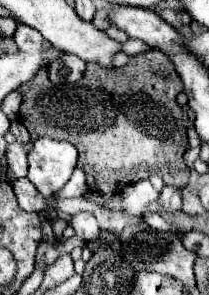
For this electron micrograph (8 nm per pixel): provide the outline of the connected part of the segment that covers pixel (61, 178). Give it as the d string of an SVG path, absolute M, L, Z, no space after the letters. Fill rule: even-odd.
M39 138L29 152L27 178L45 198L51 198L67 184L75 166L77 148L71 142Z

